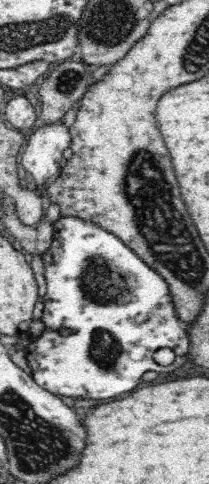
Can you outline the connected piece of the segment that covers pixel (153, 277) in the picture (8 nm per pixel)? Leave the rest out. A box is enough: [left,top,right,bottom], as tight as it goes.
[25,218,189,399]

